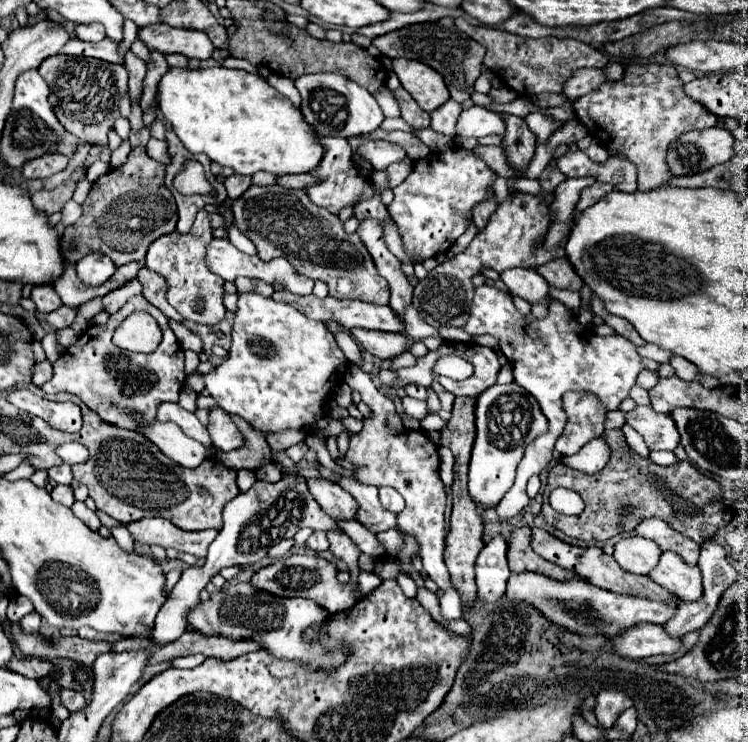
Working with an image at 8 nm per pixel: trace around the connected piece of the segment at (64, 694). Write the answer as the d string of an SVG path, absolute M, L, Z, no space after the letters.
M59 689L59 701L61 701L61 705L65 707L65 709L69 709L71 713L73 711L81 711L83 707L85 707L85 699L83 699L83 695L81 693L77 693L77 691L73 691L73 689Z

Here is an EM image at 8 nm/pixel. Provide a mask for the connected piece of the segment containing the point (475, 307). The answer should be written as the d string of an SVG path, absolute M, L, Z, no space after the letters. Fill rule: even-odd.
M481 285L475 289L475 297L469 311L469 323L465 323L463 329L469 335L497 337L501 353L511 363L515 383L521 385L527 393L531 393L537 399L537 403L541 405L541 411L545 413L549 421L547 433L533 439L525 447L525 455L517 467L515 485L507 491L507 495L497 505L499 523L513 519L519 511L523 511L529 505L529 497L525 491L529 477L539 475L551 463L553 445L557 437L563 433L567 423L567 415L563 411L563 395L567 391L585 391L595 395L605 405L607 411L615 411L619 409L621 401L629 397L629 389L635 385L635 379L639 371L643 369L641 357L635 351L635 345L631 341L627 341L621 335L601 337L591 329L583 329L577 319L569 315L571 311L561 301L553 299L549 303L547 317L543 319L535 319L533 315L523 317L515 309L509 293L495 289L491 285ZM545 381L549 387L545 387Z

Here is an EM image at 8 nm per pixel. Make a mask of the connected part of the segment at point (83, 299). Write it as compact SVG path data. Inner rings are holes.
M65 263L65 273L55 281L55 291L59 293L61 301L69 307L79 307L95 297L103 297L113 289L119 289L121 283L117 281L105 281L101 285L85 285L81 283L81 279L75 275L75 265L73 263Z

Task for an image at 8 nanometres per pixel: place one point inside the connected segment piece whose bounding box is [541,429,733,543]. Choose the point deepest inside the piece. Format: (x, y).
(680, 494)

